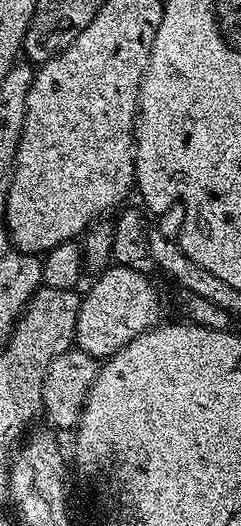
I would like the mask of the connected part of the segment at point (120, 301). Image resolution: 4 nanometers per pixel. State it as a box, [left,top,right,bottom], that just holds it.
[75,264,163,359]

